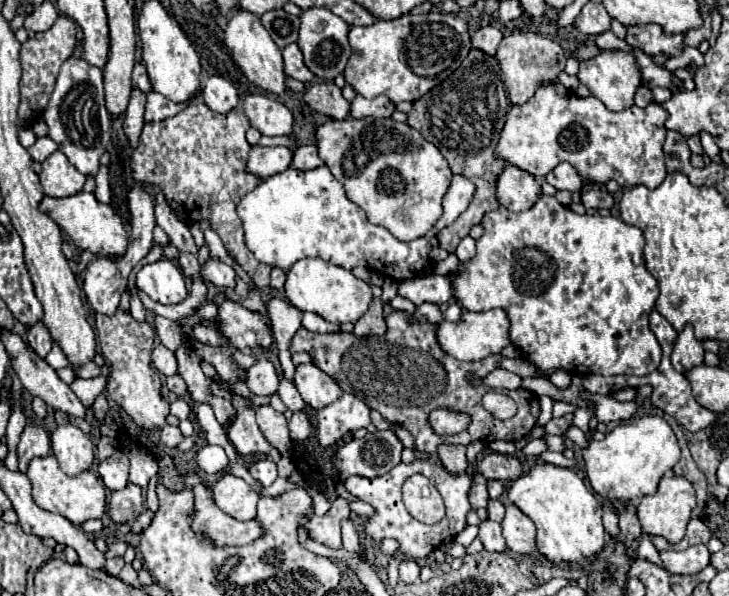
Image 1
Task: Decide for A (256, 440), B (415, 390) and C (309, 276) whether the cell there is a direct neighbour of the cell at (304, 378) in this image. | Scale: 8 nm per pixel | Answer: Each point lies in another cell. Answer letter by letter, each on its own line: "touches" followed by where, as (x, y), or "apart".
A: apart
B: touches (329, 376)
C: apart

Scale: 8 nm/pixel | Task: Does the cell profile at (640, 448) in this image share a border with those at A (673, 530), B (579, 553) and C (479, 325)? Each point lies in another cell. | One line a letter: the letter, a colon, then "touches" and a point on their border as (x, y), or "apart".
A: touches (657, 486)
B: touches (590, 488)
C: apart

